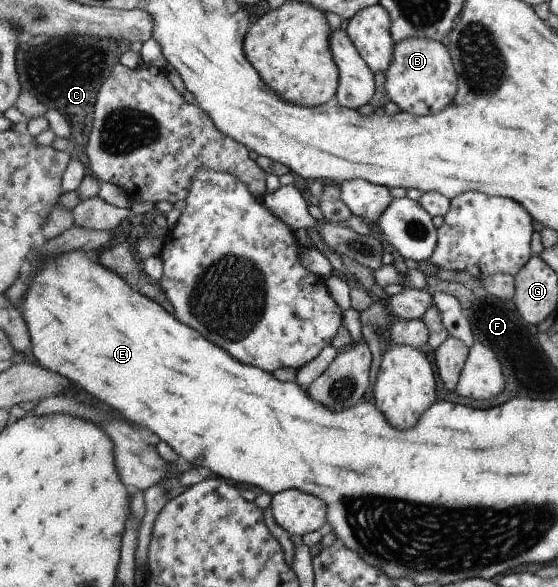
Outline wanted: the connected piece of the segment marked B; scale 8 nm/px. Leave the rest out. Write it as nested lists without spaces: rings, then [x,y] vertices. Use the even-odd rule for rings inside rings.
[[[409,38],[395,42],[395,58],[392,66],[385,72],[385,88],[391,102],[399,106],[399,110],[415,116],[429,116],[448,111],[448,105],[456,100],[458,80],[455,76],[453,60],[449,58],[443,41],[431,38]],[[417,84],[419,84],[419,106],[417,106]],[[401,90],[407,92],[407,104],[401,108]],[[425,106],[425,108],[421,108]]]

